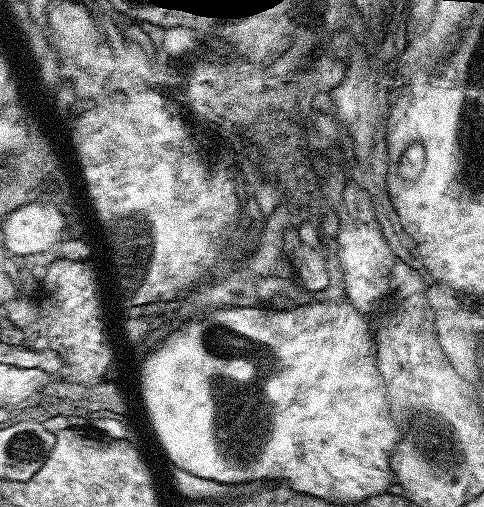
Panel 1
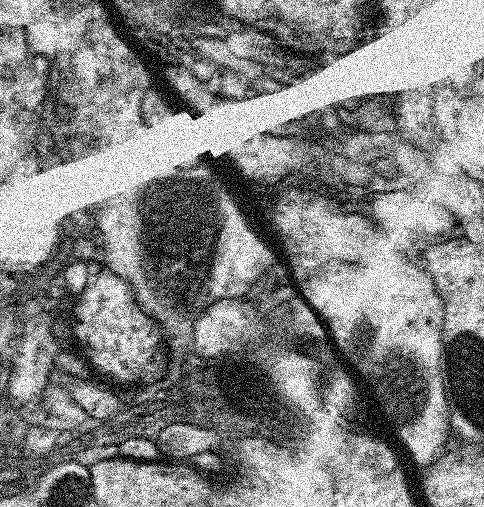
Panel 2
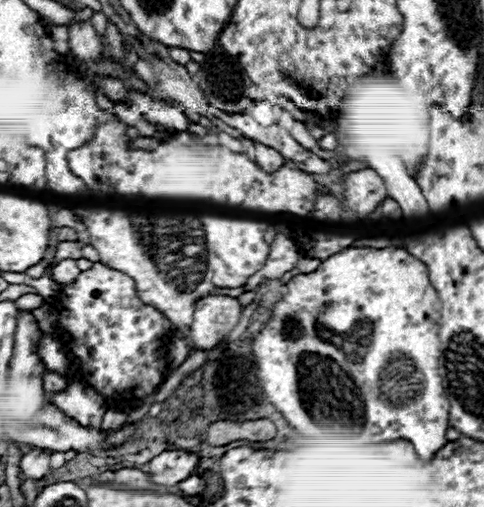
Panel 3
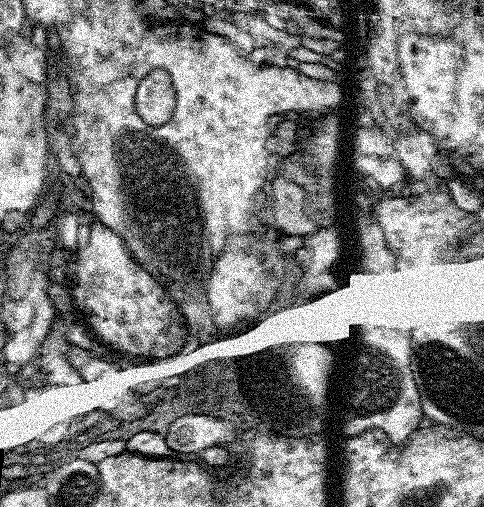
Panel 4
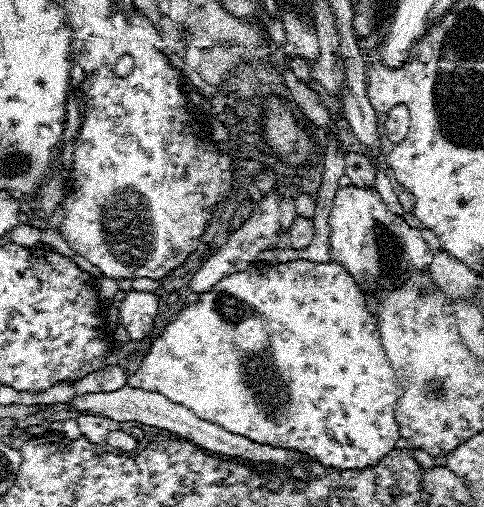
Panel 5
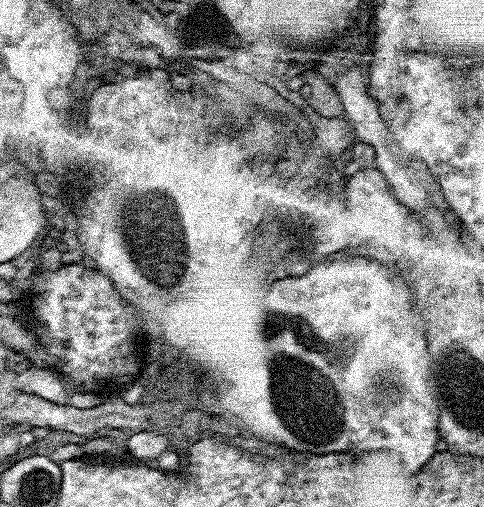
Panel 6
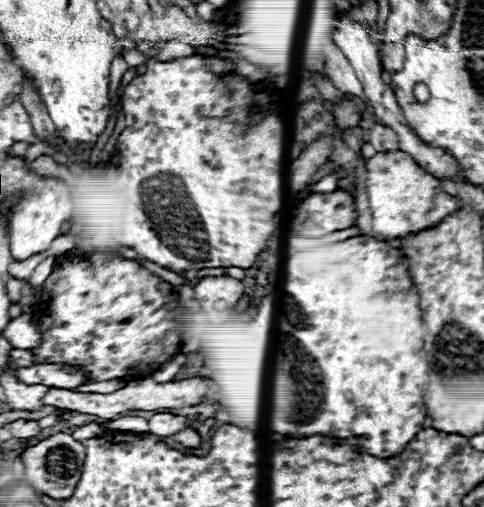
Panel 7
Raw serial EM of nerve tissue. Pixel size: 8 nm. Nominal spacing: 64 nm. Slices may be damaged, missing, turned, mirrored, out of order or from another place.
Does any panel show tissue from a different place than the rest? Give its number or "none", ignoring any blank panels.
none

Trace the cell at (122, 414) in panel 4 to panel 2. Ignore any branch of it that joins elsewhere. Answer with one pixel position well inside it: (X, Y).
(98, 398)

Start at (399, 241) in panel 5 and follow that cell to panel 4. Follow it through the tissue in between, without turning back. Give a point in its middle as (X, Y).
(372, 152)

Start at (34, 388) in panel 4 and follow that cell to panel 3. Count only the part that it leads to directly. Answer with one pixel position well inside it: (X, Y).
(36, 464)

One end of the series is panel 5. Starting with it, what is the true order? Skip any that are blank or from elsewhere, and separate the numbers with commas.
5, 1, 7, 6, 3, 2, 4

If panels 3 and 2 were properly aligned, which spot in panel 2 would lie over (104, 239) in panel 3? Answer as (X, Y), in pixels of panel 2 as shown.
(116, 239)

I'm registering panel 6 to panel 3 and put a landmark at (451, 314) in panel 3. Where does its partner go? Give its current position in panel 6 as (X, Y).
(440, 326)

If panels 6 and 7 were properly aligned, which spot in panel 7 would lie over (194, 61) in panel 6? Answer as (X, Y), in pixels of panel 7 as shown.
(241, 37)

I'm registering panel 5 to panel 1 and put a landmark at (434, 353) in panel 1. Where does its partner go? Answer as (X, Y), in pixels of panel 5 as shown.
(443, 317)

